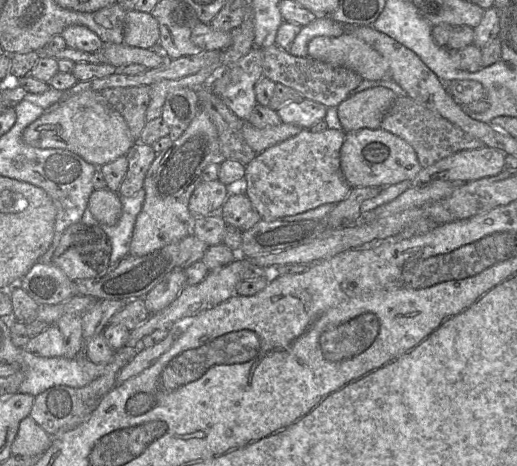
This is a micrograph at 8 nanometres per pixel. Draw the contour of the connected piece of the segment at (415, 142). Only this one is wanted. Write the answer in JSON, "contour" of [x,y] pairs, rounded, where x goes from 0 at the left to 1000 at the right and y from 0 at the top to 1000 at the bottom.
{"contour":[[[789,206],[768,208],[743,249],[735,275],[774,294],[795,311],[816,363],[888,324],[938,315],[938,309],[925,296],[901,285],[855,251],[845,238],[814,225]]]}

